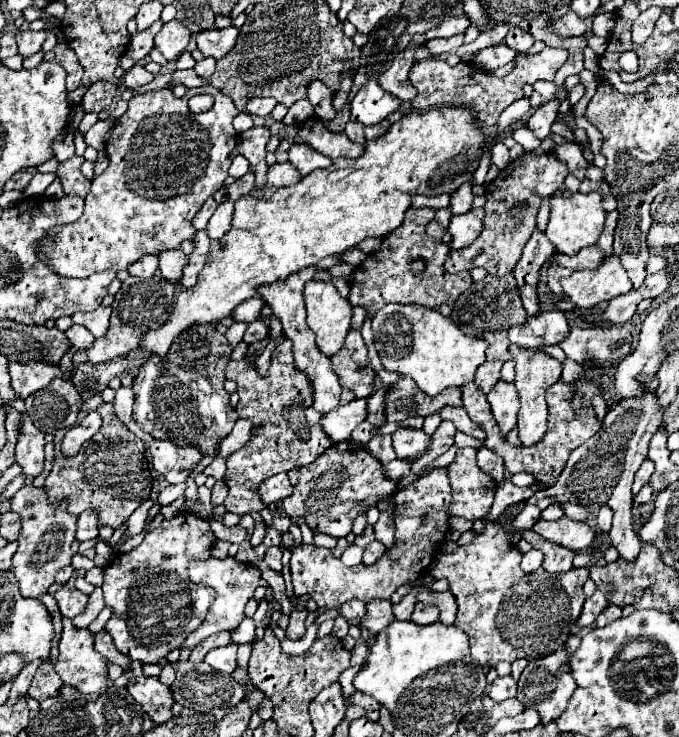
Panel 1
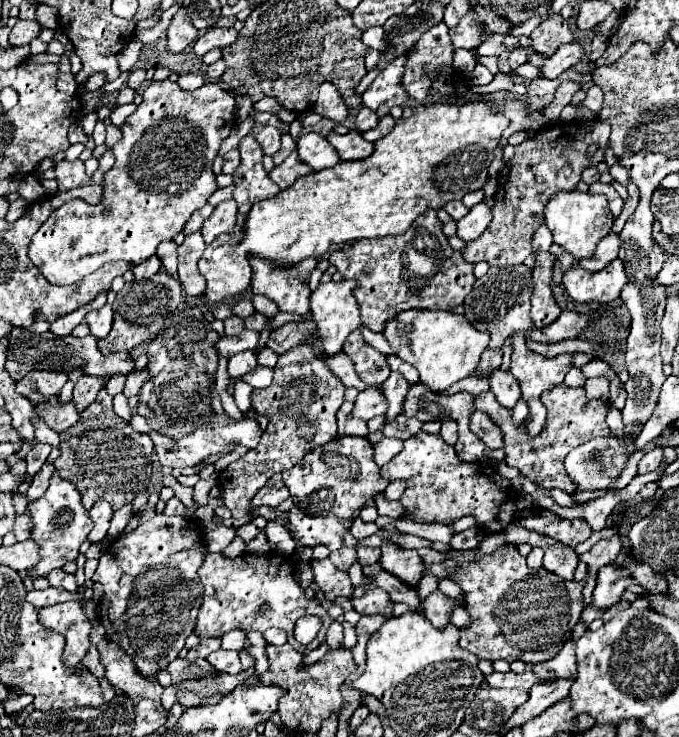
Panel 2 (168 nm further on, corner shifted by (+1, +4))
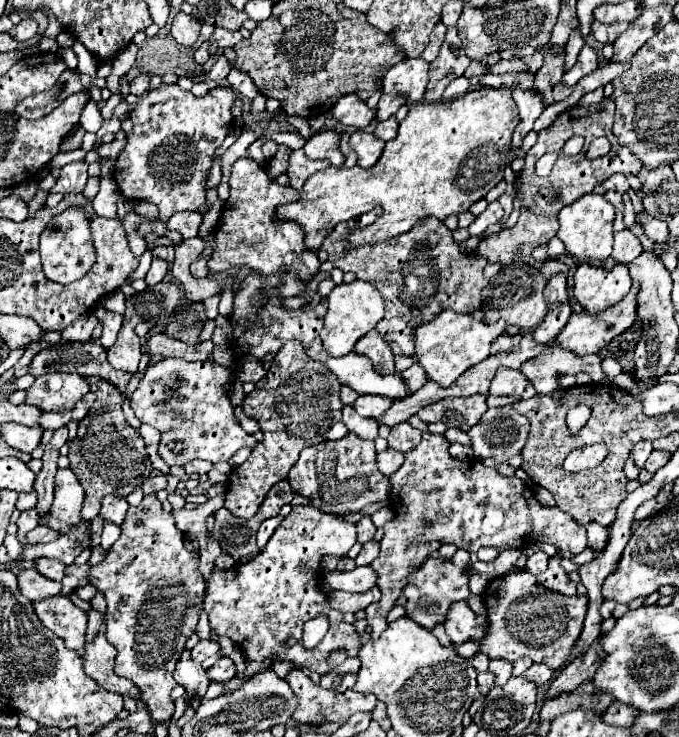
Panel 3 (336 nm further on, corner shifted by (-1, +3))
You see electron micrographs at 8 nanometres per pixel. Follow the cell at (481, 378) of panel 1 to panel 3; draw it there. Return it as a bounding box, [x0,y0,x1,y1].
[491,334,521,354]

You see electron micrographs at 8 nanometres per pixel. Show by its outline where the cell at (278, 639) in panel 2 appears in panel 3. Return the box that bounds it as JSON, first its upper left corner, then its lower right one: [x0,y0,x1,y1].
[173,648,211,698]

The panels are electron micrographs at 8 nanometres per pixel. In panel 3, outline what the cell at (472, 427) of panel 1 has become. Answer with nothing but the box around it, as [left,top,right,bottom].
[469,408,529,466]

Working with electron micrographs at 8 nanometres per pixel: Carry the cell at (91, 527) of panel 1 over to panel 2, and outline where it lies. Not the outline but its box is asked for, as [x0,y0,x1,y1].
[87,499,113,543]

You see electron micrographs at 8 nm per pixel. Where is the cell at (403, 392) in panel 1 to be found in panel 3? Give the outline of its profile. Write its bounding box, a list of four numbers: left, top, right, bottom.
[417,394,487,432]

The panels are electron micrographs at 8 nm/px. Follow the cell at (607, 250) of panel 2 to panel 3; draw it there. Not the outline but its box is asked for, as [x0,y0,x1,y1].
[605,230,643,268]

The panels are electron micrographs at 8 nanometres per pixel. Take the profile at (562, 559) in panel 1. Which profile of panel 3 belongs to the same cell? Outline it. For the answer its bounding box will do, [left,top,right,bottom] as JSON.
[537,556,575,596]

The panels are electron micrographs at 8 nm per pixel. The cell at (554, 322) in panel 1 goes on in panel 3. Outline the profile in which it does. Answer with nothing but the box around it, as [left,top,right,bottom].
[557,282,639,356]

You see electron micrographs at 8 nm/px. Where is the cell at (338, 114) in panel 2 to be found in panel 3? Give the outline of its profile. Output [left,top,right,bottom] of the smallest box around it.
[331,94,377,128]

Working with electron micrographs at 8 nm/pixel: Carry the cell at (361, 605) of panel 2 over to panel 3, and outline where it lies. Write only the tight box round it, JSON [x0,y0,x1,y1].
[329,586,381,614]

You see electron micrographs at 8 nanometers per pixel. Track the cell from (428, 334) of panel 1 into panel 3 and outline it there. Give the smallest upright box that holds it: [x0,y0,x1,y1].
[415,310,507,386]

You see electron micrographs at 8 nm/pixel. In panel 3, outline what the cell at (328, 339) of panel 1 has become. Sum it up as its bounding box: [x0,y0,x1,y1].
[321,280,385,356]

